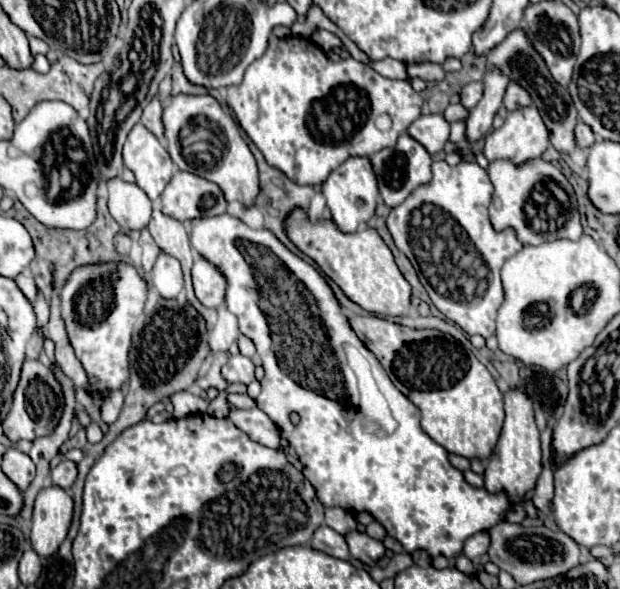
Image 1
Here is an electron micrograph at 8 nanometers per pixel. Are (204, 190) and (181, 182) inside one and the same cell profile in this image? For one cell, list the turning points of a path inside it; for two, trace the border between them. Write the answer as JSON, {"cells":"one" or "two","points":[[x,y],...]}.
{"cells":"one","points":[[192,190]]}

